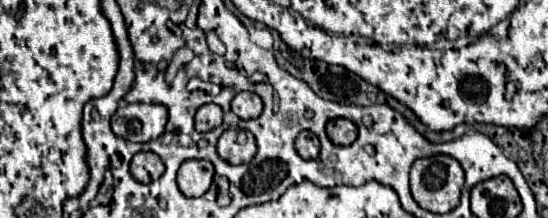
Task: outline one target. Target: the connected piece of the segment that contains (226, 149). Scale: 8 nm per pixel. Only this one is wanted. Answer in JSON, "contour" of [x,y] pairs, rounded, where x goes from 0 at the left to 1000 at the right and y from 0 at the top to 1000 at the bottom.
{"contour":[[[409,596],[405,624],[398,633],[398,706],[405,734],[416,752],[449,752],[464,725],[467,706],[467,651],[456,606],[449,606],[449,651],[434,651],[434,596]]]}

